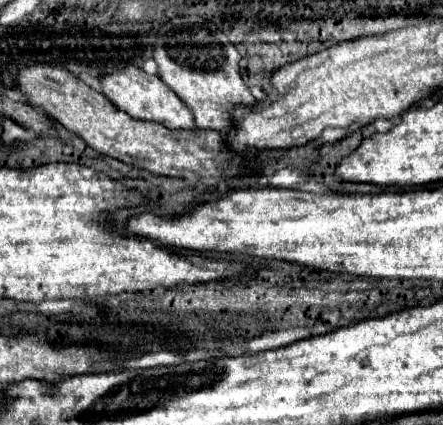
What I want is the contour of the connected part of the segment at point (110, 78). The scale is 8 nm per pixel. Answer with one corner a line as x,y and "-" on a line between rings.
128,65
126,69
106,75
100,79
102,93
122,111
126,111
130,117
144,119
144,121
154,121
160,123
168,129
194,129
194,115
186,107
186,103
160,79
160,77
150,77
142,69

